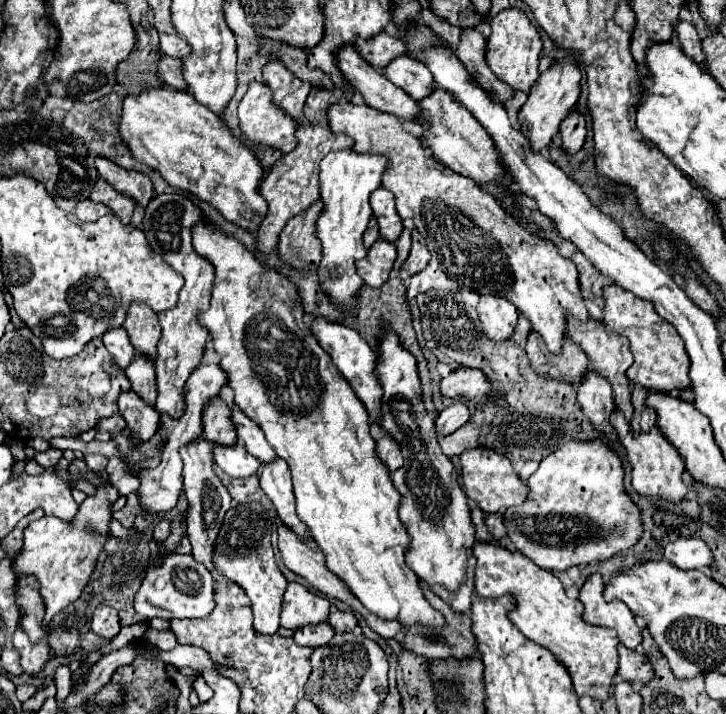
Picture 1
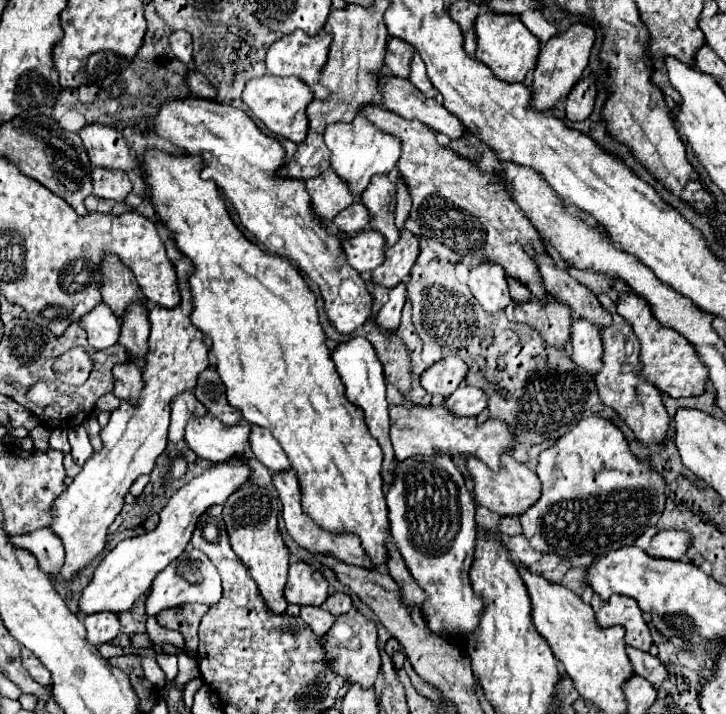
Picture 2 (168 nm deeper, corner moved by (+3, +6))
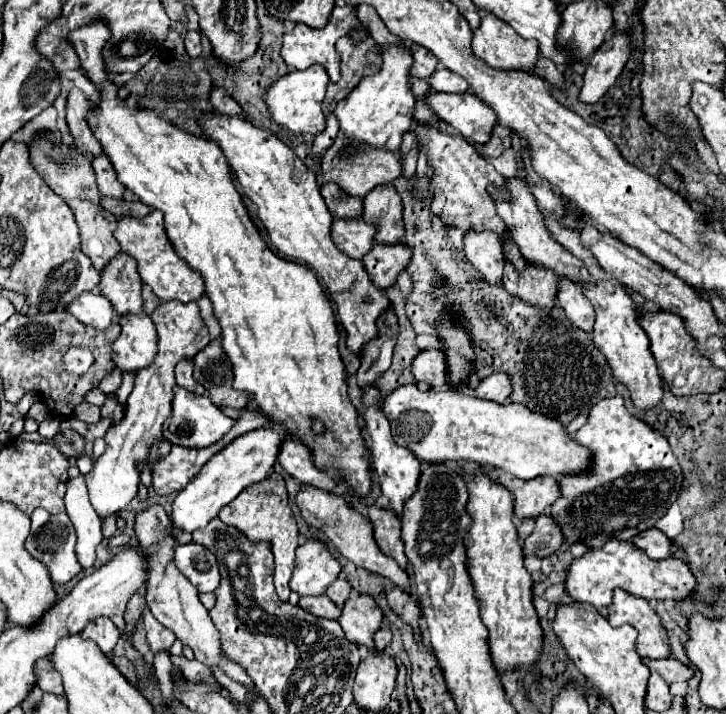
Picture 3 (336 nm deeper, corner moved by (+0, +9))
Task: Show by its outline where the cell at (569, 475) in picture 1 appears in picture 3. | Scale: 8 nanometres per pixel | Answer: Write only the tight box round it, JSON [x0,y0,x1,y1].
[551,396,683,548]

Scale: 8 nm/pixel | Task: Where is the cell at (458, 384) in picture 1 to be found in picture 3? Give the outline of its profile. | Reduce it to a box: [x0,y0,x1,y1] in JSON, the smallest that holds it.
[413,350,447,386]

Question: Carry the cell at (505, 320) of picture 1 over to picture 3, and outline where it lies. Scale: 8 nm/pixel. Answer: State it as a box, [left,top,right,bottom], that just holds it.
[463,232,505,284]

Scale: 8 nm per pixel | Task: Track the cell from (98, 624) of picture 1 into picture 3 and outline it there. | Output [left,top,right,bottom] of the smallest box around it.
[81,618,119,654]

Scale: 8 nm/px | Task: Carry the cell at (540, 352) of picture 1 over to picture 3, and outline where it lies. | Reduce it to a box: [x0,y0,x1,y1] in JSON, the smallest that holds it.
[501,260,559,310]

